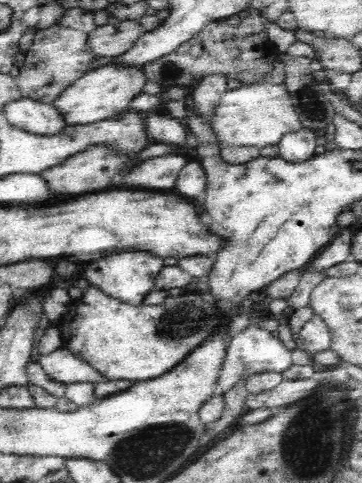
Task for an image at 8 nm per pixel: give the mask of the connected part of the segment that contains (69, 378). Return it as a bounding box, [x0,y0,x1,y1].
[40,346,107,384]

